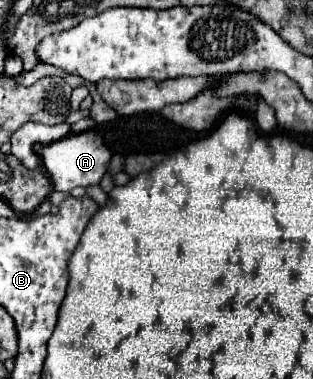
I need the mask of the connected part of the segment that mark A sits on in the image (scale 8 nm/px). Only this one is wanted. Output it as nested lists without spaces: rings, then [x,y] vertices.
[[[86,130],[82,134],[68,134],[66,138],[52,142],[48,146],[40,146],[38,156],[42,158],[44,170],[52,182],[52,190],[68,192],[70,188],[76,188],[76,186],[98,184],[100,178],[108,170],[108,162],[110,162],[112,152],[106,148],[104,140],[94,130]]]

